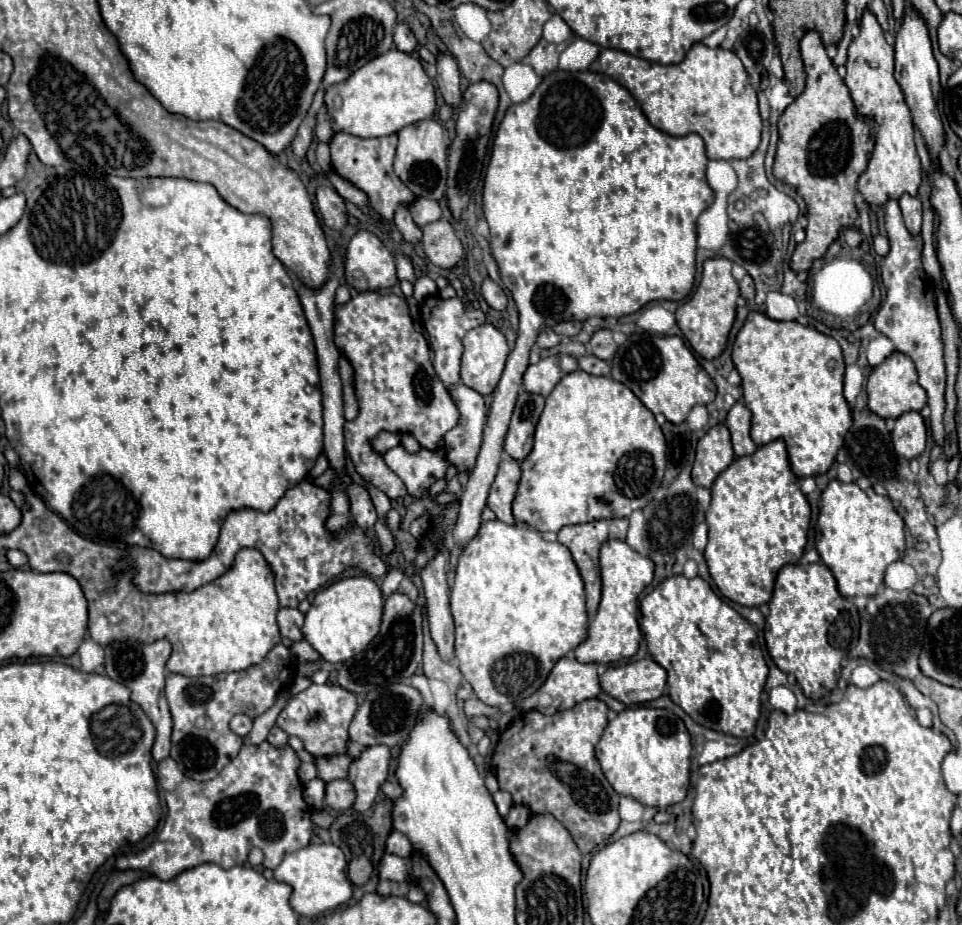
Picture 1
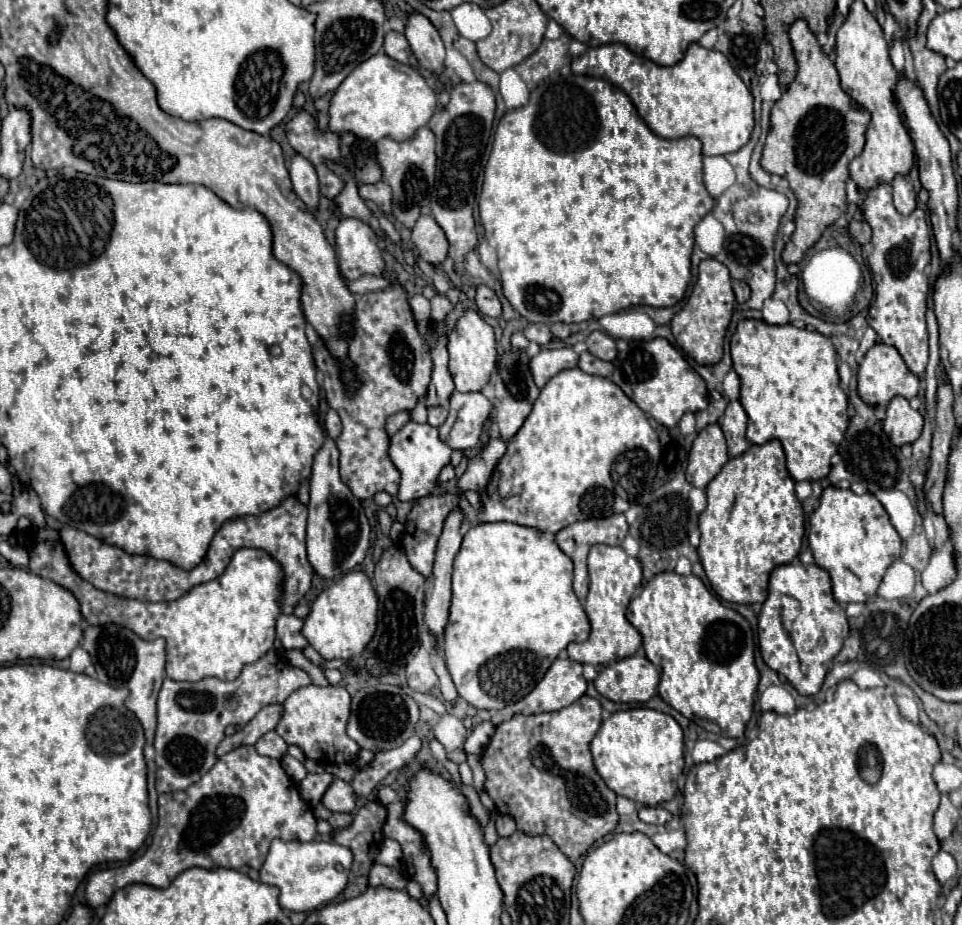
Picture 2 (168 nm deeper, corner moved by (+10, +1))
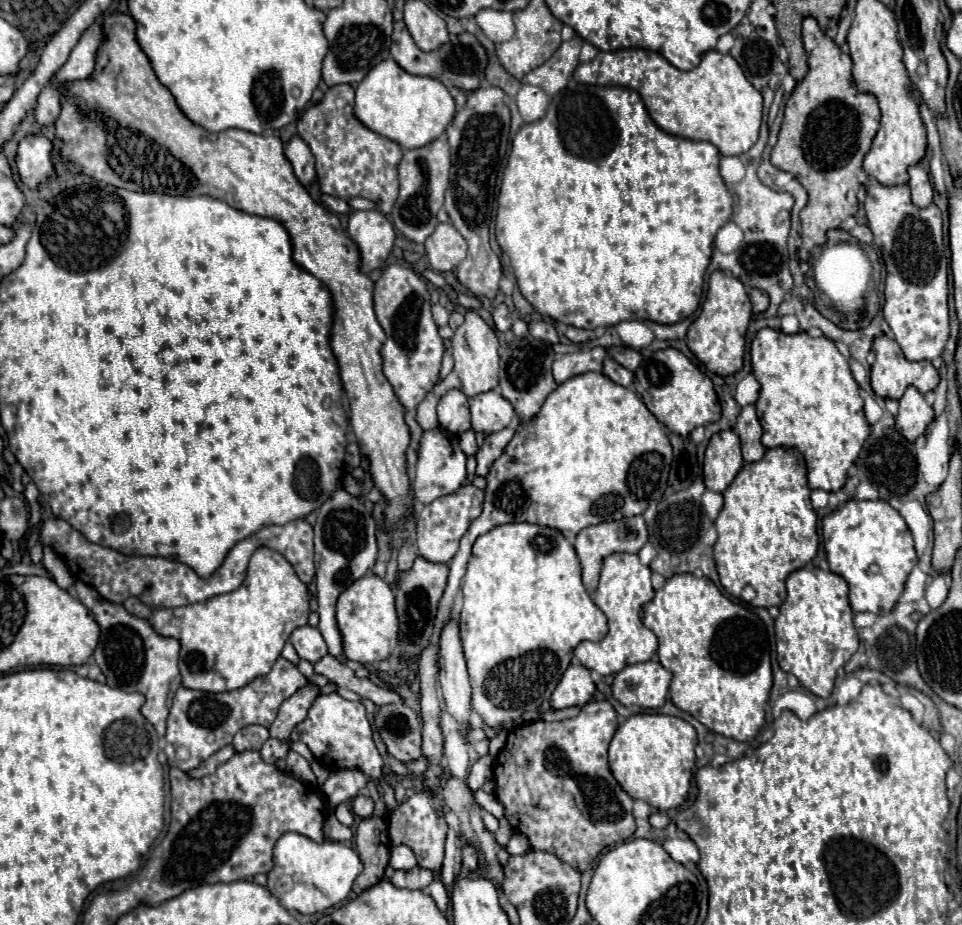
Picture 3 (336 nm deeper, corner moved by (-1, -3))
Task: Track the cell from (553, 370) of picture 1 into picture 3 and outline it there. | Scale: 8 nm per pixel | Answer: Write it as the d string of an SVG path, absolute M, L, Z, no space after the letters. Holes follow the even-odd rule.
M594 347L588 351L578 351L578 353L568 353L568 355L556 357L554 365L552 365L554 379L556 379L556 383L564 383L566 379L570 379L574 375L588 373L588 371L600 371L604 357L606 357L604 347Z

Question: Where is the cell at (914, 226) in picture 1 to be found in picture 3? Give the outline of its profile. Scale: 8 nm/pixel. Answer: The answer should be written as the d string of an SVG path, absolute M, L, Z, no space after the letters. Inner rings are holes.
M912 165L908 169L908 175L910 175L908 185L912 191L912 203L916 203L916 207L928 207L932 203L934 189L932 189L932 183L928 181L926 171L920 165Z

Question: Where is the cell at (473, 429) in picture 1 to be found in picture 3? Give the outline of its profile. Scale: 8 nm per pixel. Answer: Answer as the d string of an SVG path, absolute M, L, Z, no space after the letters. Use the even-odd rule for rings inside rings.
M486 391L470 399L470 421L474 433L490 435L492 431L500 431L500 427L510 425L512 417L512 405L496 391Z

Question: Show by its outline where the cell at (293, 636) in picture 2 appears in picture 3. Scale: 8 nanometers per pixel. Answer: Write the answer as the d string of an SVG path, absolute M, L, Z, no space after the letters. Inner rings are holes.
M312 625L294 629L290 635L290 643L294 645L300 659L306 659L310 663L316 663L320 657L324 657L328 653L324 637L320 635L318 627L312 627Z

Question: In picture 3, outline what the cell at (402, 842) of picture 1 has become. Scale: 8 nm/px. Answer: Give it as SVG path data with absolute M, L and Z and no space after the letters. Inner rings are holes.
M406 845L392 847L392 851L390 851L390 867L404 869L404 871L416 867L416 857L414 857L412 849L406 847Z

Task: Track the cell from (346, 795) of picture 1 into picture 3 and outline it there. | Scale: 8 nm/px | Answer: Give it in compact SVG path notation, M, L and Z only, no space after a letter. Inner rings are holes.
M356 795L356 799L352 799L352 811L358 815L358 817L362 817L362 819L366 819L366 817L370 817L372 815L372 811L374 811L374 801L368 797L368 795Z

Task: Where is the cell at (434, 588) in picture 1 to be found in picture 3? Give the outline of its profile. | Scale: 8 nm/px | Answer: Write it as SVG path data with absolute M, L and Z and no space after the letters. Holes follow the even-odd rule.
M468 483L450 495L438 497L430 505L422 505L416 513L416 545L420 557L428 559L430 563L450 563L458 551L458 541L466 533L470 521L482 513L482 501L484 491Z

